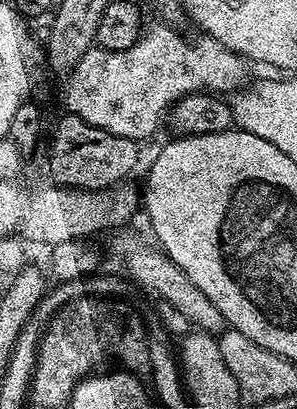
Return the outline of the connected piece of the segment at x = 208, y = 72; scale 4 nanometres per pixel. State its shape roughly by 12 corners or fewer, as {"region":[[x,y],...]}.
{"region":[[148,24],[92,47],[66,112],[143,143],[181,98],[235,95],[249,65],[217,39]]}

